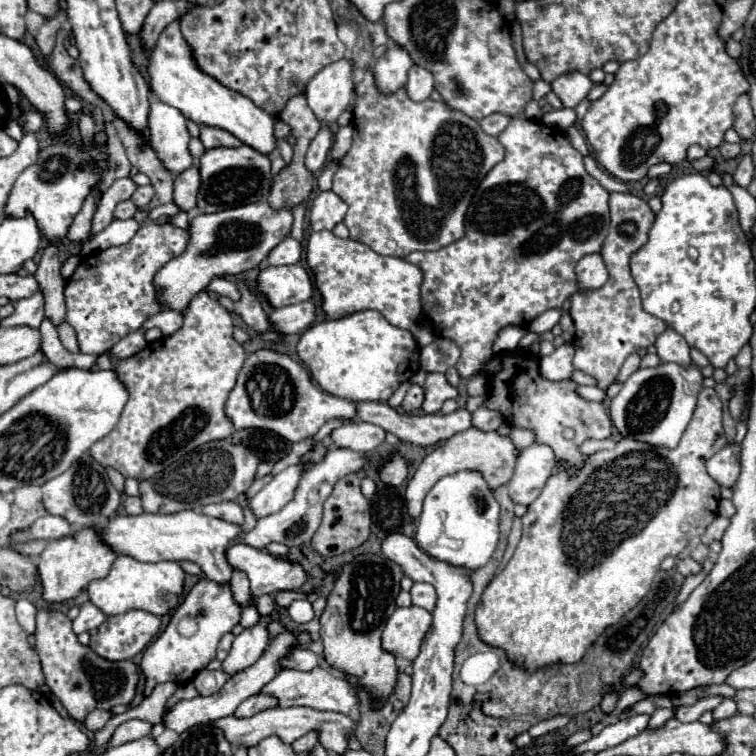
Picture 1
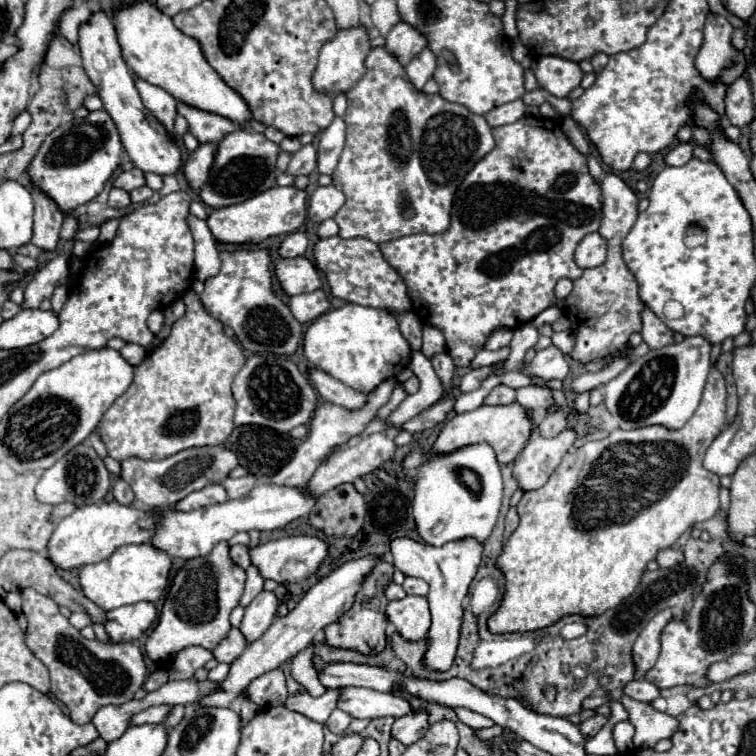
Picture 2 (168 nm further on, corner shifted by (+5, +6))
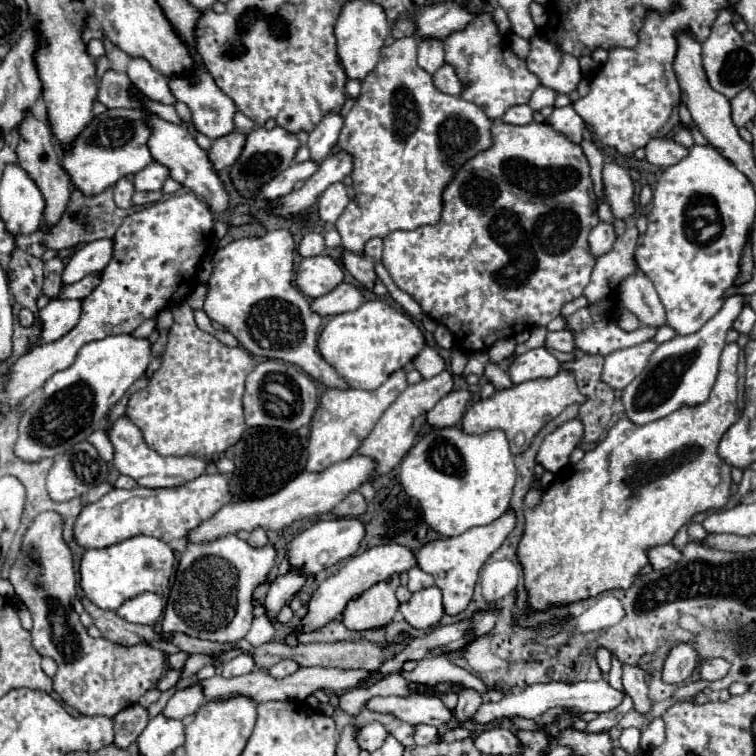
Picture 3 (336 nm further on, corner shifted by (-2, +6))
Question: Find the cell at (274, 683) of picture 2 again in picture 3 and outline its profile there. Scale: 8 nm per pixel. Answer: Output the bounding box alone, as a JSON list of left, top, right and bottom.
[268,660,300,678]

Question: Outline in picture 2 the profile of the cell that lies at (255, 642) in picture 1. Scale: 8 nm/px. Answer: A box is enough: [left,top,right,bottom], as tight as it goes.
[241,592,279,642]

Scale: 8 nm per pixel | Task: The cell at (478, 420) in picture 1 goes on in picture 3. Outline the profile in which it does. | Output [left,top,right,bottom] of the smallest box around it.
[484,364,516,390]

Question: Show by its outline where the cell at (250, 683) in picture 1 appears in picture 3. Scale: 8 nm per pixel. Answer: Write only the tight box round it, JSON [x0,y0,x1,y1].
[296,544,416,634]

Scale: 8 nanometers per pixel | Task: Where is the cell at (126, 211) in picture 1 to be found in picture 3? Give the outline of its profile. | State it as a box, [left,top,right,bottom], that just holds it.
[114,178,134,210]

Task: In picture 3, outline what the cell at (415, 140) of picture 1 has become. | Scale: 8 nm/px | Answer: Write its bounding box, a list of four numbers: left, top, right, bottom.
[334,36,492,252]

